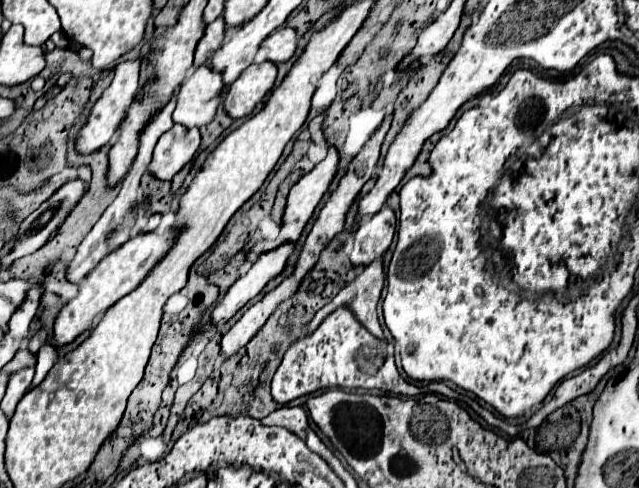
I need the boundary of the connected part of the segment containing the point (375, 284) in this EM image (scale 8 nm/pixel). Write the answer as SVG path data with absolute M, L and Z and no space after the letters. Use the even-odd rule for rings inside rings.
M379 257L373 263L369 263L363 269L363 273L359 273L349 285L345 285L323 309L317 311L317 315L313 317L313 321L309 325L309 333L313 333L313 329L317 329L319 323L331 311L335 311L341 305L347 305L347 307L353 309L353 313L365 325L365 329L369 333L373 333L377 339L381 339L383 337L383 329L381 329L379 319L377 319L377 301L381 297L383 283L385 283L383 257Z

